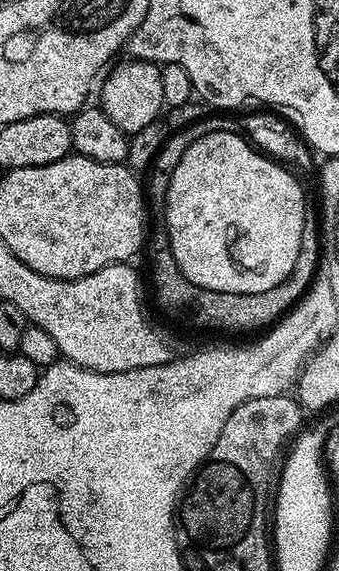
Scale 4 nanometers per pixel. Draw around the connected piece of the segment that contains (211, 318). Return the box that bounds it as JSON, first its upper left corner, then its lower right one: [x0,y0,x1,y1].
[145,221,321,333]

